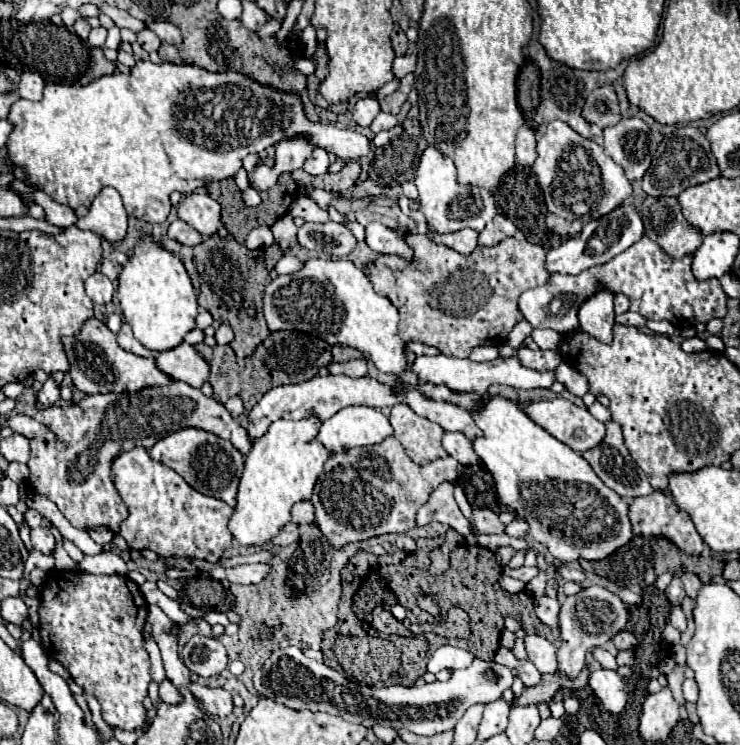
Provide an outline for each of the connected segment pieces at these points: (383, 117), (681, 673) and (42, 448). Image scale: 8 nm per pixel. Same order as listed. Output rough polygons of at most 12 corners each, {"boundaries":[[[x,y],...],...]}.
{"boundaries":[[[379,113],[371,131],[379,133],[383,129],[395,127],[399,121],[391,113]],[[675,665],[667,675],[669,689],[677,703],[685,703],[681,683],[685,679],[687,665]],[[181,381],[89,395],[35,419],[27,485],[73,527],[127,517],[109,459],[183,427],[253,447]]]}

